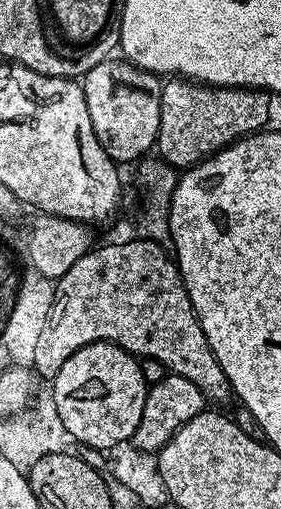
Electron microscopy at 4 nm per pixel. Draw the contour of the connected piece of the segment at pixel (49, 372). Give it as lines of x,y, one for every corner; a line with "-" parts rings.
144,240
136,241
117,242
114,246
99,247
100,245
98,245
96,248
91,248
82,258
75,260
75,264
71,264
71,268
67,268
67,272
61,278
56,279
53,286
53,300
49,305
47,316
43,323
43,332
40,333
39,344
36,345
32,369
42,379
51,380
59,372
59,368
63,367
63,362
72,356
77,349
81,349
92,342
113,342
116,346
122,346
128,354
134,355
138,359
153,359
159,364
165,365
168,373
178,374
187,380
191,380
191,384
195,384
199,388
199,392
205,394
206,399
213,401
214,398
215,401
221,402
225,397
230,397
229,381
223,372
223,368
219,364
219,360
215,360
215,352
211,352
211,344
207,344
207,336
203,336
203,328
199,324
197,313
193,311
193,305
187,296
185,281
181,278
181,271
178,270
176,261
167,253
166,247
156,246
155,243

